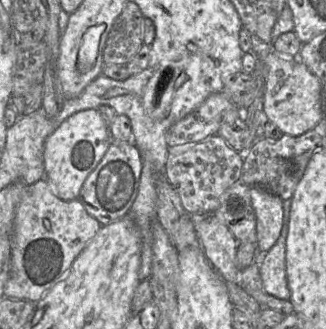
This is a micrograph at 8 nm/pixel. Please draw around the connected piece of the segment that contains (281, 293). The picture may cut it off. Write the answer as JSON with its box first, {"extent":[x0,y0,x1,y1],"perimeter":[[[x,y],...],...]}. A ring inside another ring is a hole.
{"extent":[240,198,292,300],"perimeter":[[[292,198],[283,200],[283,225],[275,244],[267,251],[261,265],[253,262],[248,267],[240,270],[245,281],[251,285],[261,286],[271,296],[289,300],[290,290],[286,276],[286,239],[289,229],[289,219]]]}

